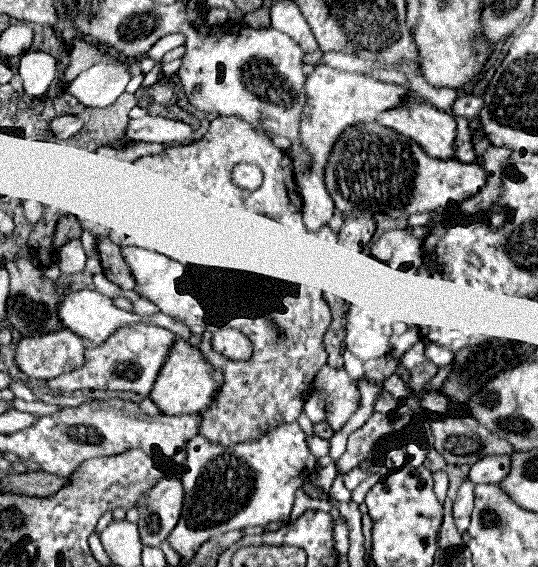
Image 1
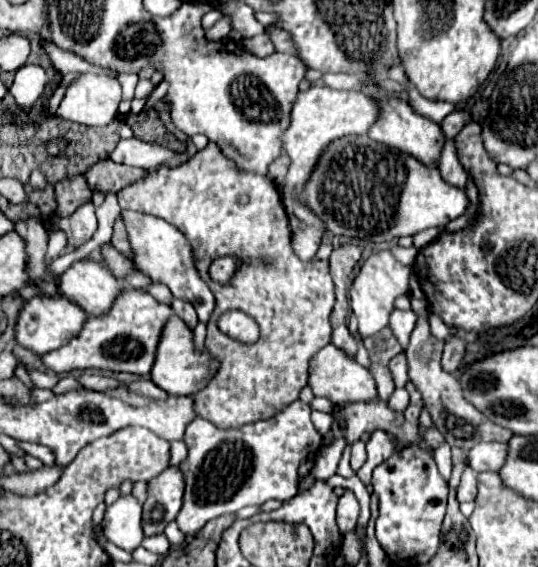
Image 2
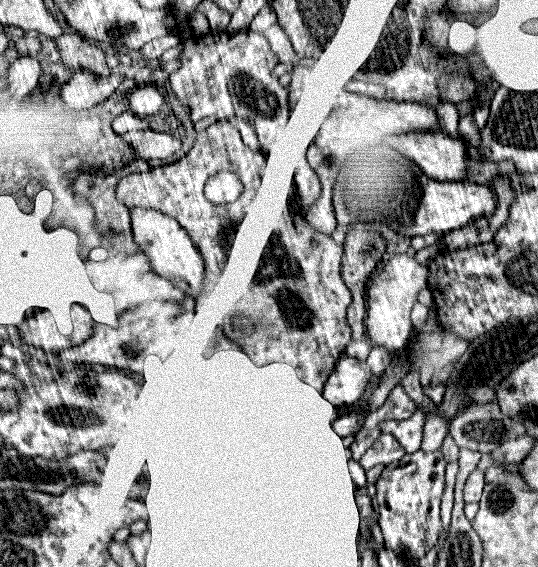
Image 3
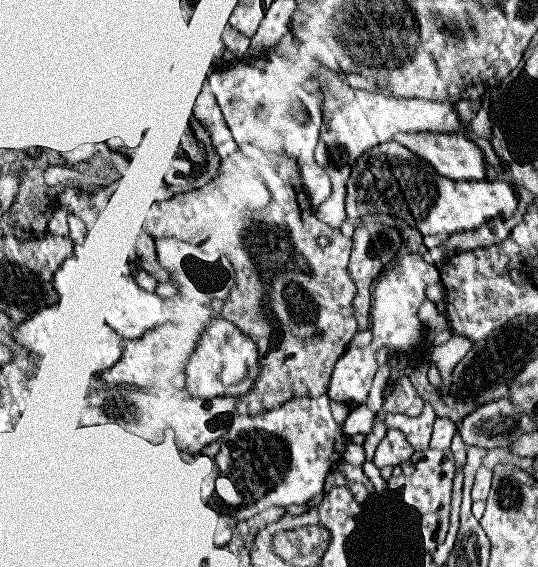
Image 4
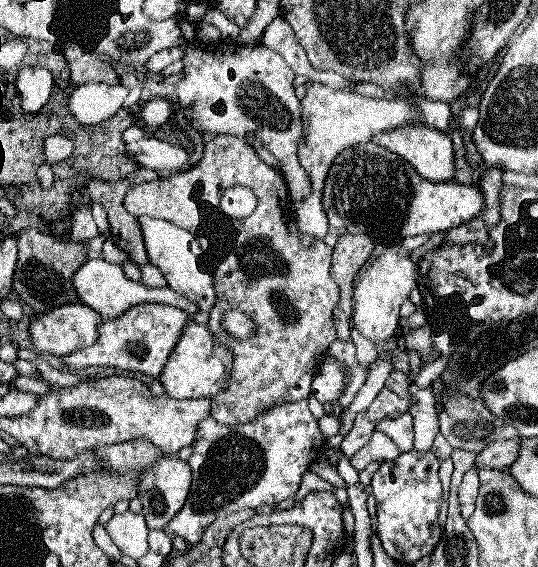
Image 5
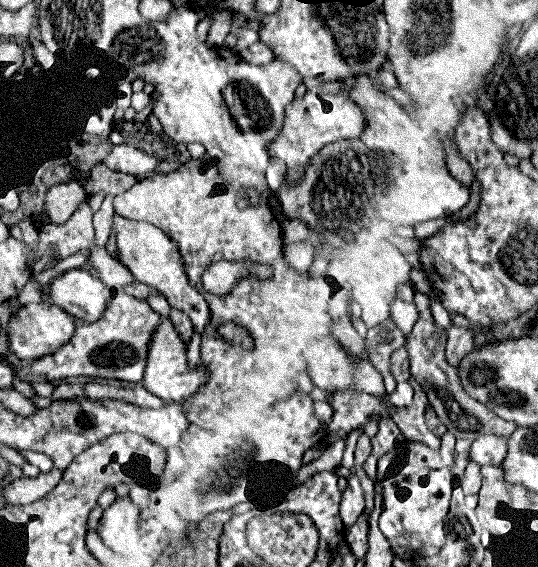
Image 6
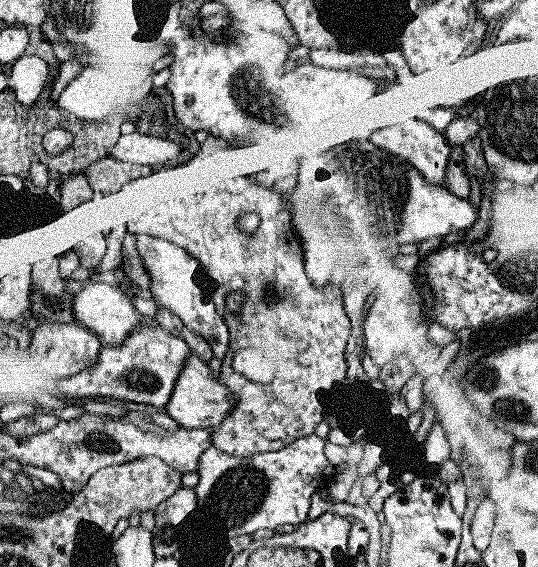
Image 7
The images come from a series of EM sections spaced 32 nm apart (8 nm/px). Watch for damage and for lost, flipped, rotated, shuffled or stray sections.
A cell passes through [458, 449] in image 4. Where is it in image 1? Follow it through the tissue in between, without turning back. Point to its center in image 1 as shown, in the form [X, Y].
[434, 462]

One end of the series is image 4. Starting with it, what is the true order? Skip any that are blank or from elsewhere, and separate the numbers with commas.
4, 3, 5, 1, 7, 2, 6

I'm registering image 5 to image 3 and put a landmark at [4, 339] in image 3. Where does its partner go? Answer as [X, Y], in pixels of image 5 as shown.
[19, 343]

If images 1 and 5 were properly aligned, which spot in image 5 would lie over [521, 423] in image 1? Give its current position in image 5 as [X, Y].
[525, 410]

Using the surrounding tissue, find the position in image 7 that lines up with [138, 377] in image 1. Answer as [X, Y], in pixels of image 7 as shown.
[157, 390]

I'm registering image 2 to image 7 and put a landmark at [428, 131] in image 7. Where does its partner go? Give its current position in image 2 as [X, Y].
[427, 124]

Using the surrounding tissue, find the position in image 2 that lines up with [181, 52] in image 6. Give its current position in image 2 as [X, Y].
[186, 45]

